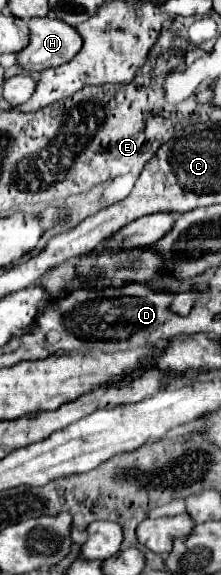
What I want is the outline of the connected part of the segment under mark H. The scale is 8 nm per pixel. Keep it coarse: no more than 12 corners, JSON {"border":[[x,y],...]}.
{"border":[[55,16],[31,18],[27,72],[69,62],[79,32]]}

